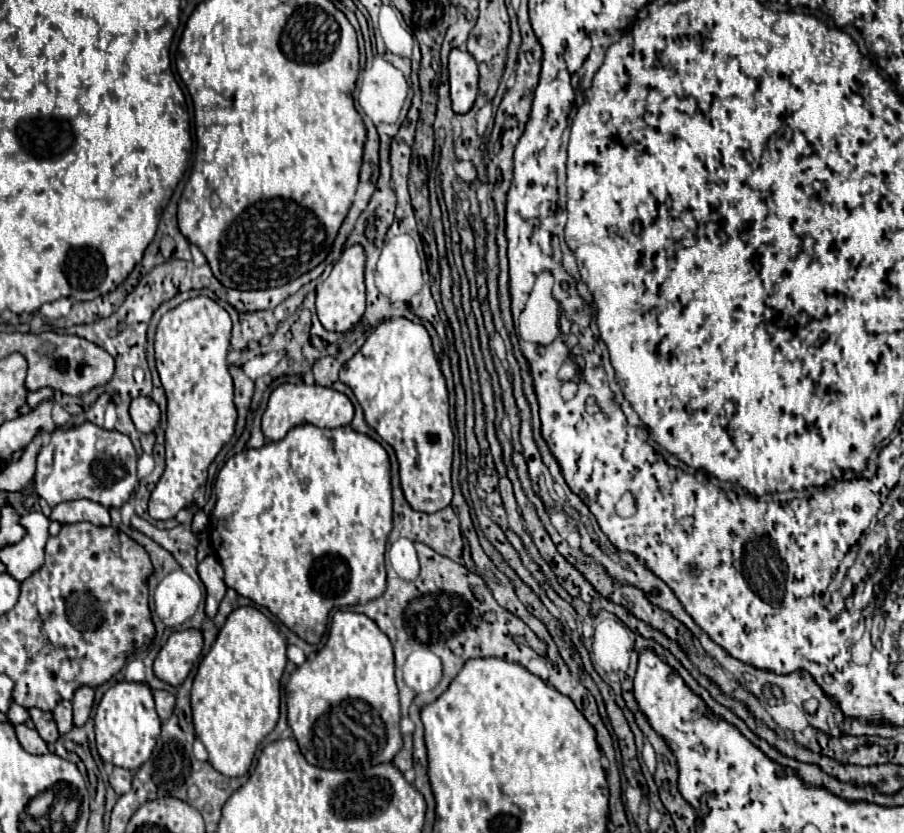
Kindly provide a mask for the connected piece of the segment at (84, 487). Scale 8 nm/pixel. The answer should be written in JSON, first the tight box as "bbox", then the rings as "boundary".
{"bbox":[35,422,137,508],"boundary":[[[83,422],[77,428],[57,428],[37,456],[35,490],[53,508],[59,502],[89,498],[107,508],[123,506],[137,484],[137,454],[131,440],[97,424]]]}

